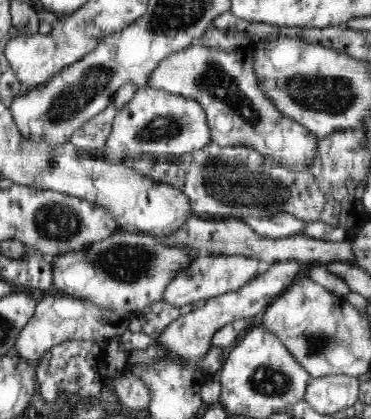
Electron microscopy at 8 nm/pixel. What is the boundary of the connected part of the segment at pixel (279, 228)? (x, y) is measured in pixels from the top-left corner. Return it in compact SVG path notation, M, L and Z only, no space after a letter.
M285 212L275 214L275 216L271 216L271 218L267 219L247 216L247 218L243 218L242 220L247 223L251 229L257 232L257 234L271 239L301 235L306 224L306 221L297 218L291 213Z

